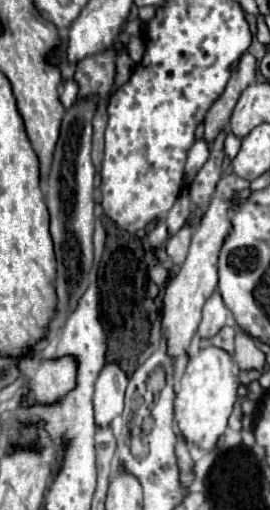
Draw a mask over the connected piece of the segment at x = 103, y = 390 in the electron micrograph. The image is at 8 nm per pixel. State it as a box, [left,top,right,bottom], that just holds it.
[94,363,128,427]

